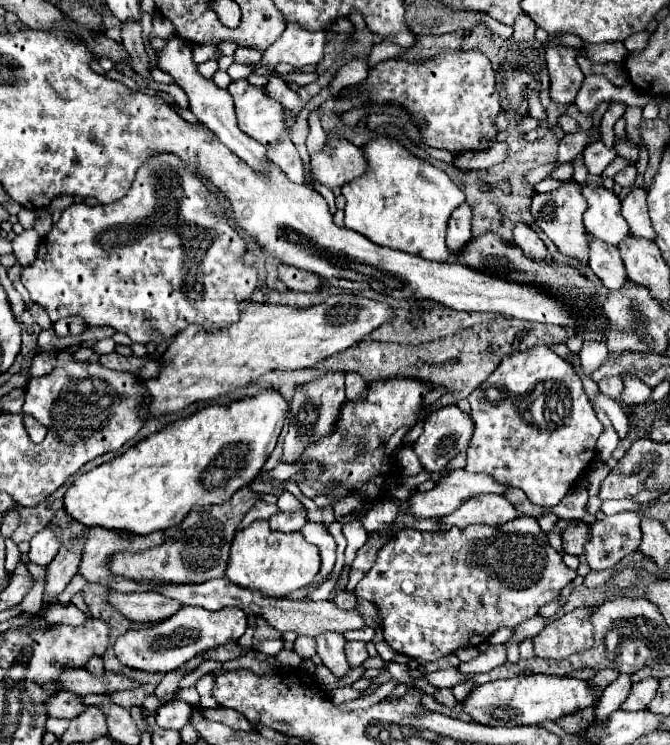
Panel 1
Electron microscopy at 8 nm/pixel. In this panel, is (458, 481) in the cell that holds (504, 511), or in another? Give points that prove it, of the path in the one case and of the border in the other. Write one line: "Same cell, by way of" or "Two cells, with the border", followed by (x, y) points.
Two cells, with the border (439, 520), (458, 510), (469, 498), (479, 494), (503, 495)

